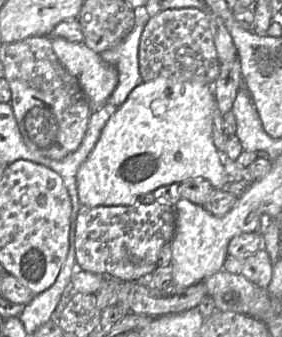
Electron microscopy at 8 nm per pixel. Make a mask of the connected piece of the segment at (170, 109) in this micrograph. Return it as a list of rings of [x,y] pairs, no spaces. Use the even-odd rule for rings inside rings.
[[[168,77],[143,81],[107,121],[94,149],[80,166],[80,203],[128,205],[142,194],[194,177],[209,180],[215,189],[225,188],[227,175],[212,138],[216,109],[213,84]]]

